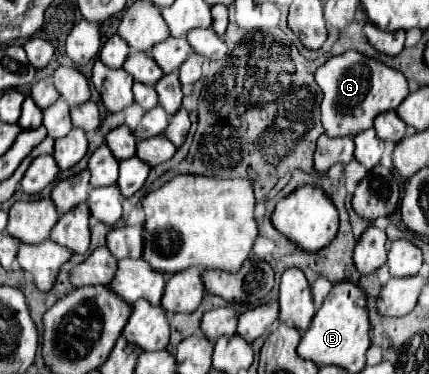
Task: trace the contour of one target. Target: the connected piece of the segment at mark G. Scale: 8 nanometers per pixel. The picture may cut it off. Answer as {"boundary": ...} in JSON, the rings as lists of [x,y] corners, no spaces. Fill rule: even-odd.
{"boundary":[[[357,51],[331,57],[315,71],[315,81],[323,91],[321,119],[329,137],[357,135],[373,125],[375,115],[383,111],[395,111],[399,103],[409,95],[407,79],[401,71],[391,69],[375,59],[369,59]]]}

